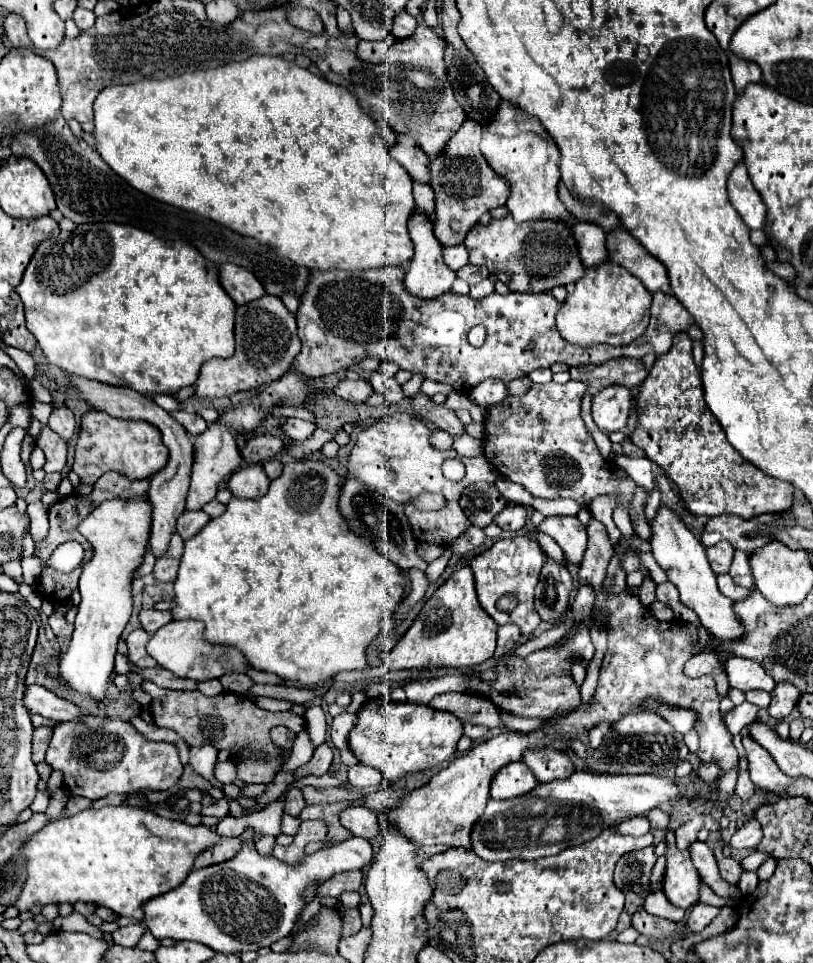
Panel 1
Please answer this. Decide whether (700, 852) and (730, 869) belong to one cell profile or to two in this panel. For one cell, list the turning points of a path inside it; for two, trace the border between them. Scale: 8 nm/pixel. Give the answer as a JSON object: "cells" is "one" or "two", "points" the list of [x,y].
{"cells":"two","points":[[712,846],[723,880],[726,880],[727,882],[729,882],[729,884],[735,885],[737,887]]}

